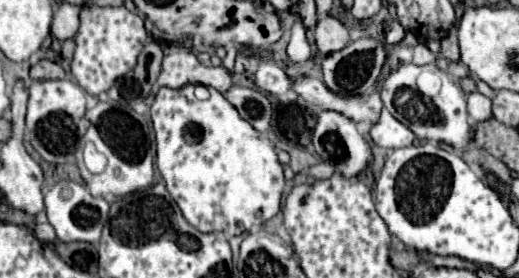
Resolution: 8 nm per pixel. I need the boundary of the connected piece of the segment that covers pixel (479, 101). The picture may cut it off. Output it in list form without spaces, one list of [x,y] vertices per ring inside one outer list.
[[[478,91],[468,95],[468,109],[470,109],[472,121],[476,121],[476,123],[492,119],[492,101]]]

